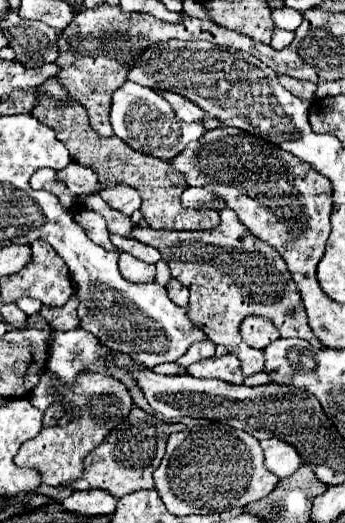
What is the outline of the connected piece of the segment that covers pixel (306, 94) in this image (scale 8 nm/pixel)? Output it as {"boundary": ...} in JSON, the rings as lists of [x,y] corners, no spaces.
{"boundary":[[[278,76],[278,82],[300,100],[314,100],[314,92],[316,92],[314,82],[302,82],[302,80],[294,80],[288,76]]]}

